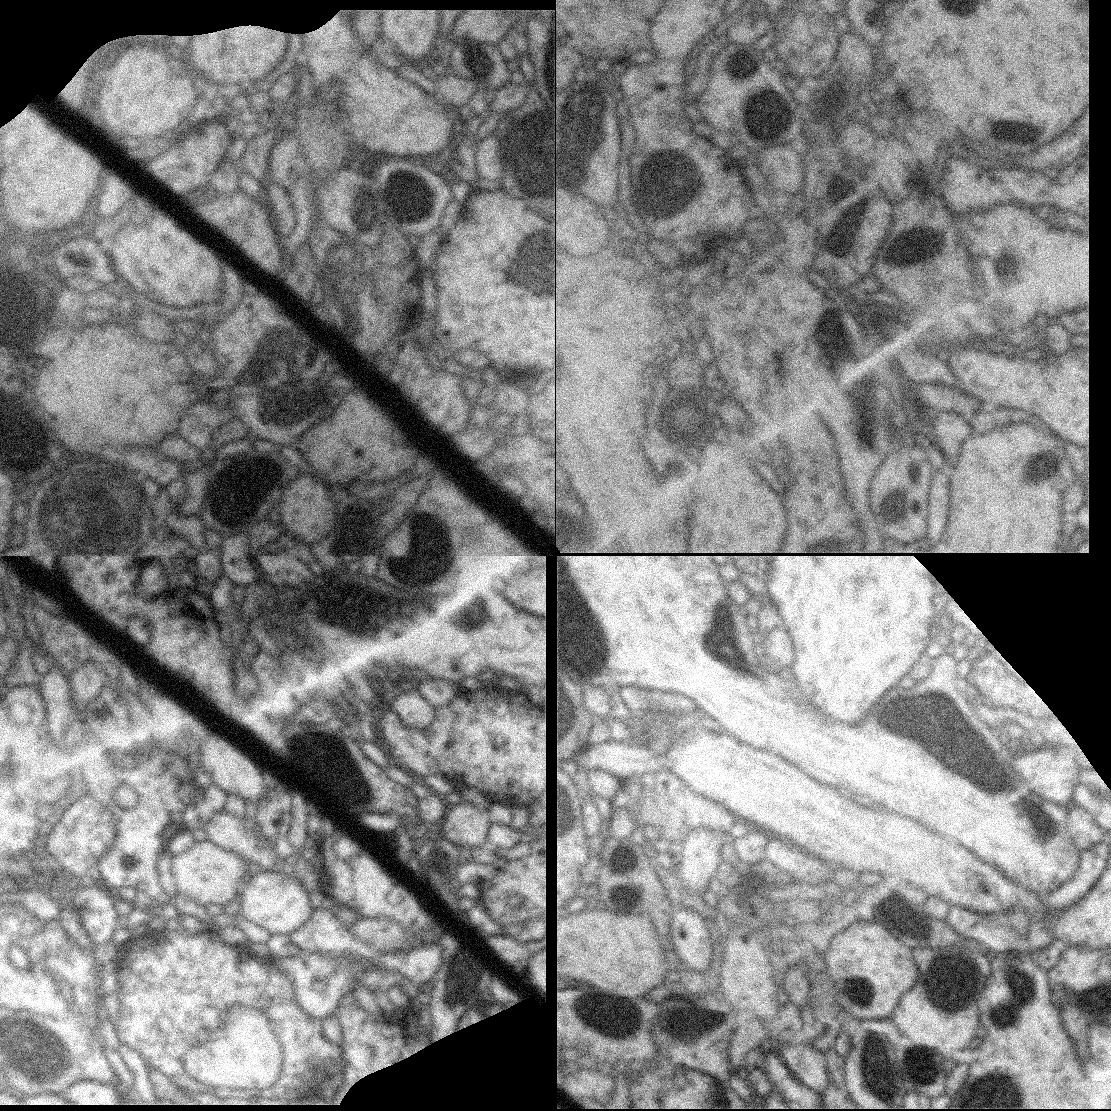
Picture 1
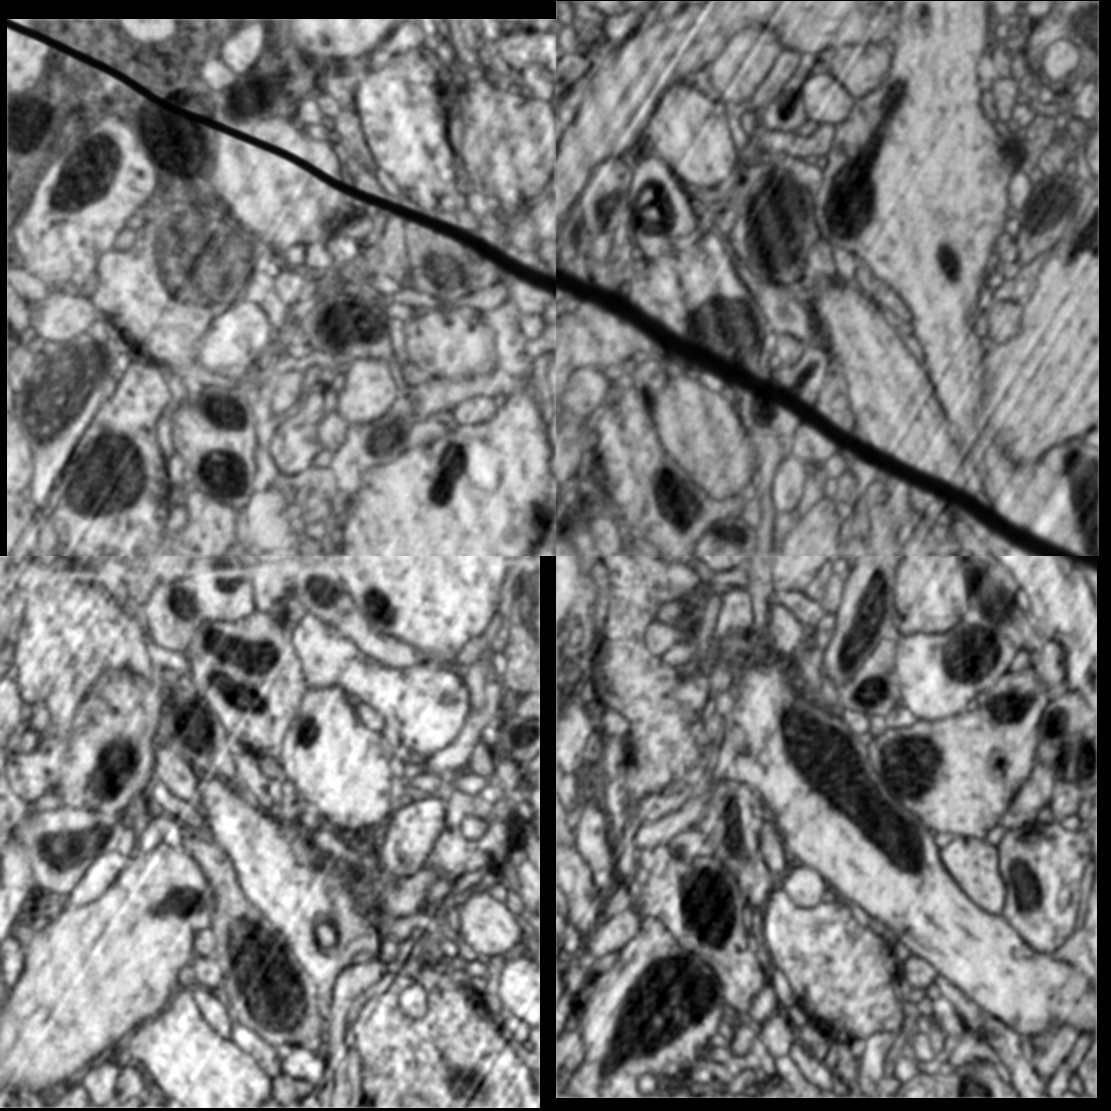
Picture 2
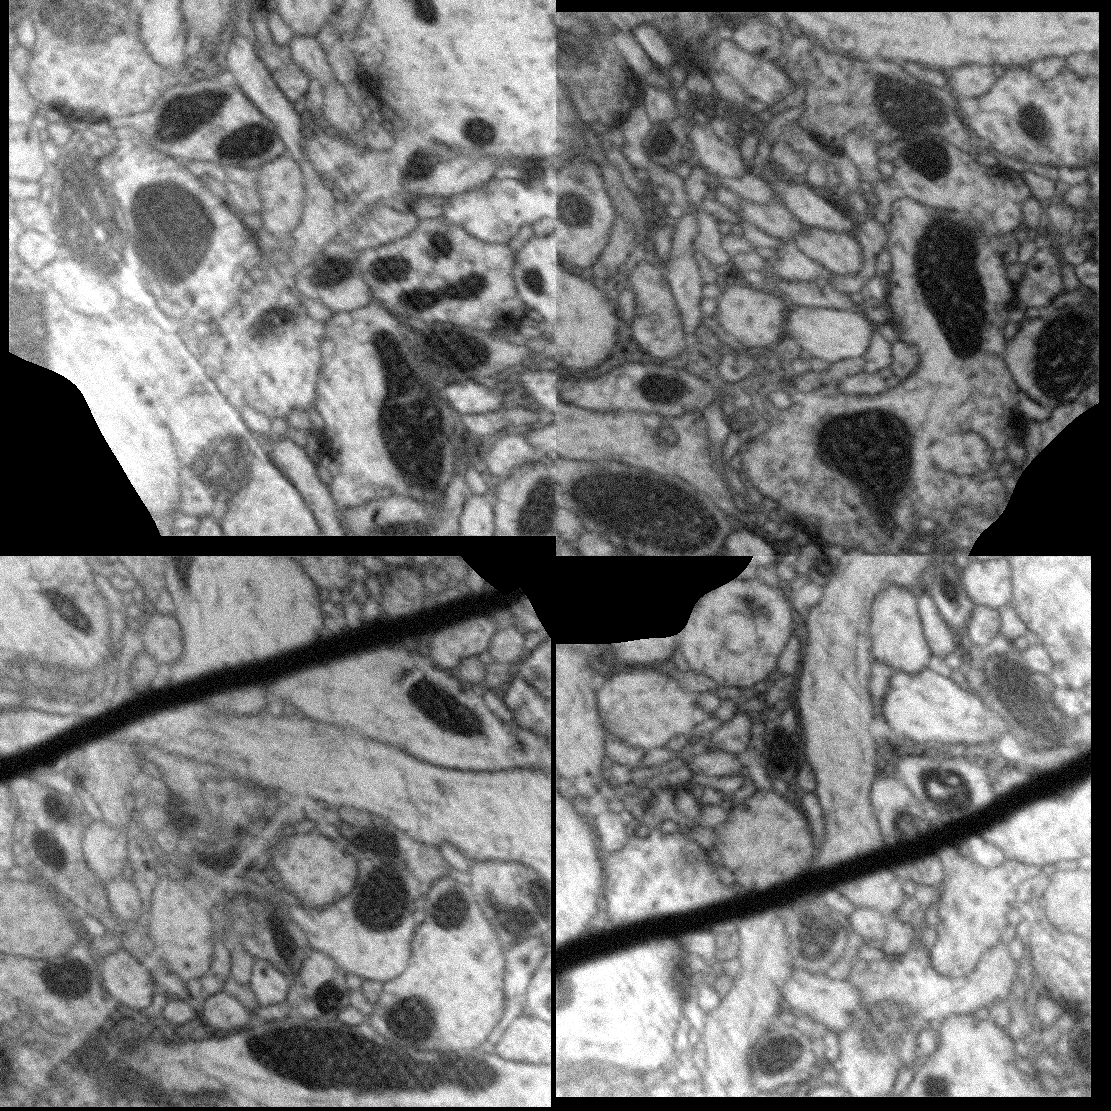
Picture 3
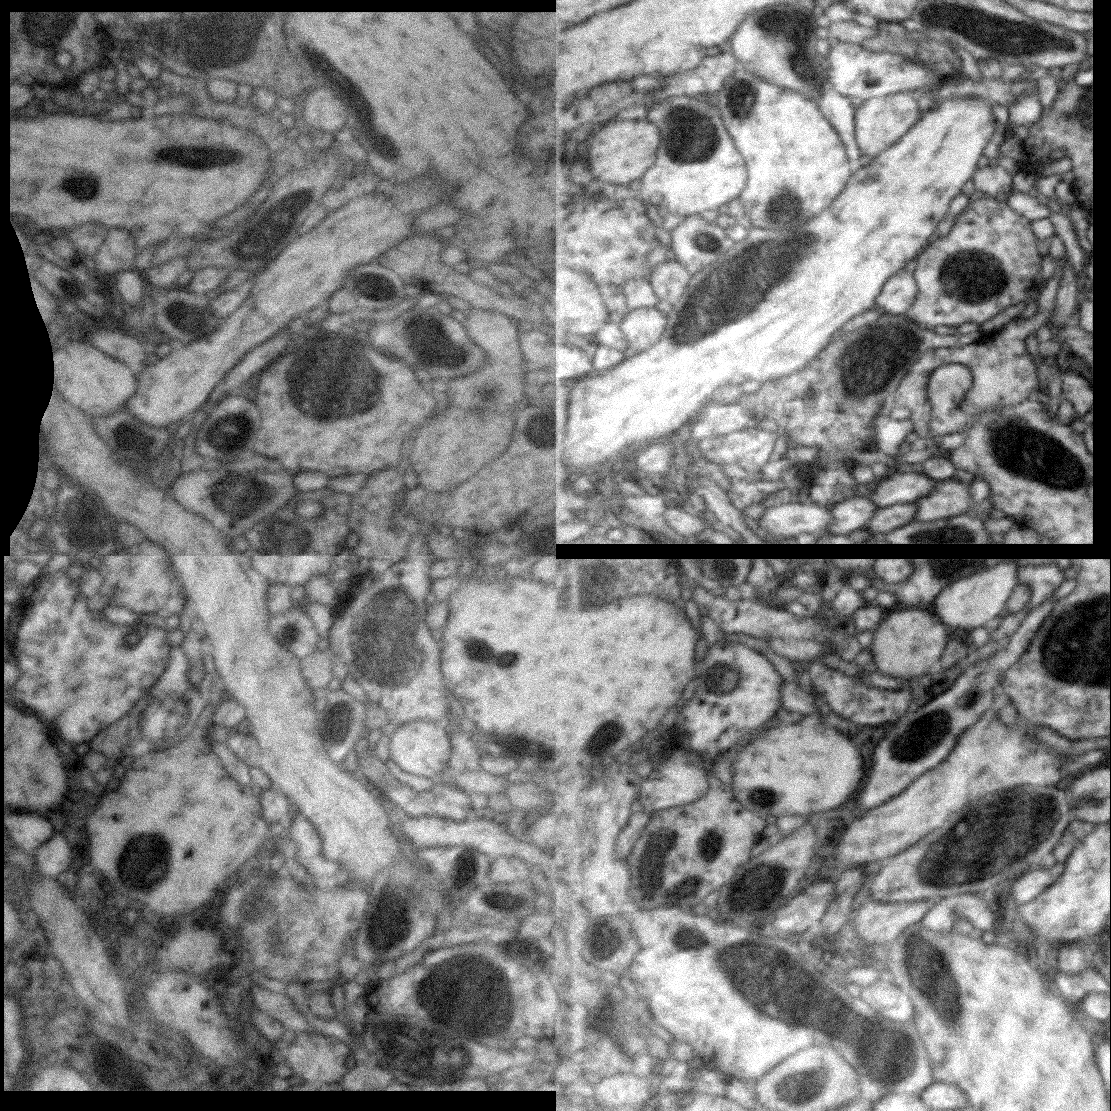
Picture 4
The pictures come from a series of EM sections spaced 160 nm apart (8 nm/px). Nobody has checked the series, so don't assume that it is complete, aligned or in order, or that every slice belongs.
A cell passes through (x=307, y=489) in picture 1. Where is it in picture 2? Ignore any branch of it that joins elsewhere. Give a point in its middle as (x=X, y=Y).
(x=368, y=392)

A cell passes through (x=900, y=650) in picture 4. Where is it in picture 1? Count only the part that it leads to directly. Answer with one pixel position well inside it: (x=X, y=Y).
(x=208, y=877)

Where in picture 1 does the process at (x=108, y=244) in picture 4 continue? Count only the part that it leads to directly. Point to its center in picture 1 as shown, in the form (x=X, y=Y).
(x=482, y=22)

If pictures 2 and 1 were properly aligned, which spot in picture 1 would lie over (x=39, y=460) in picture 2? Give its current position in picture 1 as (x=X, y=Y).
(x=603, y=213)

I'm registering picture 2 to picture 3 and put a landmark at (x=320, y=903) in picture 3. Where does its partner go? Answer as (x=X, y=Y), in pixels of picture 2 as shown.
(x=918, y=619)

